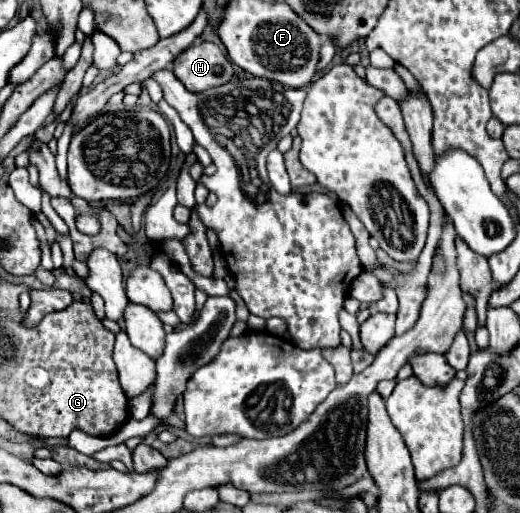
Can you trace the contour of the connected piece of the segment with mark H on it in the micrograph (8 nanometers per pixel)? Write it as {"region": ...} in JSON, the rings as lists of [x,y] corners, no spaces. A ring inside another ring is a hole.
{"region":[[[199,41],[173,61],[173,73],[193,93],[203,93],[231,81],[233,65],[223,51],[209,41]]]}

